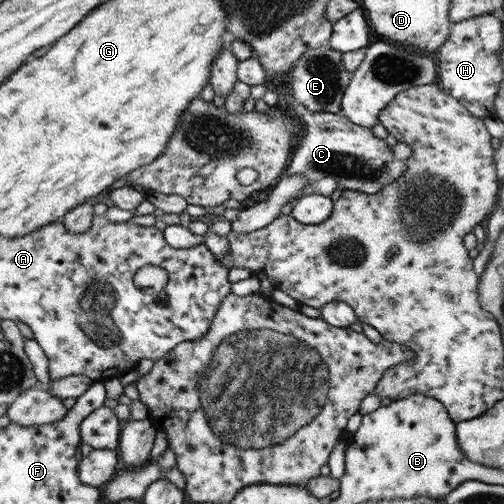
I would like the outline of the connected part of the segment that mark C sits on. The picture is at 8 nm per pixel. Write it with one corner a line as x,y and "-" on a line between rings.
291,102
291,110
304,128
295,140
282,176
301,174
311,186
321,178
333,178
347,190
375,194
381,191
381,187
403,175
405,160
396,159
391,146
385,140
374,137
369,128
357,126
341,114
309,112
297,102

